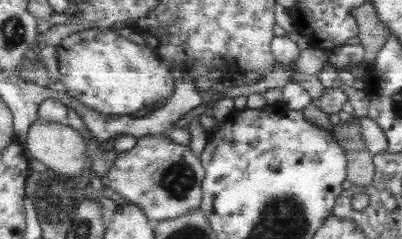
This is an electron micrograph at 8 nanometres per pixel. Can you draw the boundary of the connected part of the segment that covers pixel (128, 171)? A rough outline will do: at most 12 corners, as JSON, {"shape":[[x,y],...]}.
{"shape":[[138,138],[100,181],[155,223],[202,208],[189,145]]}

